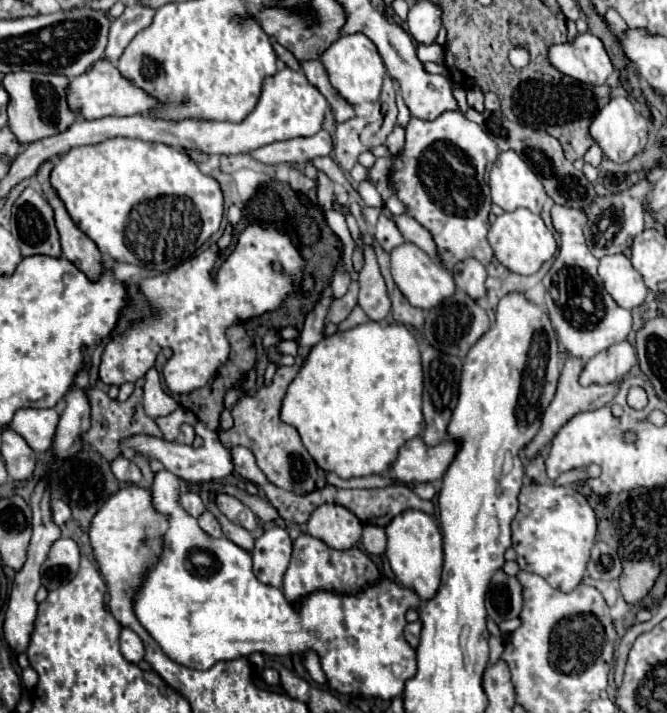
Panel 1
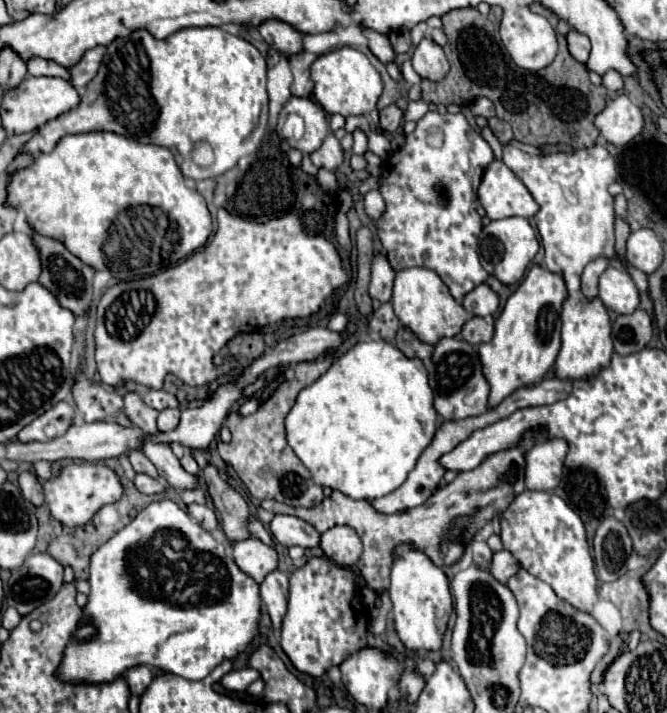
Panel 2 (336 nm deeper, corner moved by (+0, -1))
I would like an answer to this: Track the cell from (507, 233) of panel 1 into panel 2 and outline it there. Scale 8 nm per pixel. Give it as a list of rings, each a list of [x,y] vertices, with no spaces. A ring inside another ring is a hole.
[[[507,217],[491,221],[487,227],[481,229],[479,235],[479,247],[481,247],[481,263],[489,275],[495,275],[501,283],[511,285],[523,279],[527,265],[537,255],[541,243],[537,231],[531,227],[531,223],[525,217]]]

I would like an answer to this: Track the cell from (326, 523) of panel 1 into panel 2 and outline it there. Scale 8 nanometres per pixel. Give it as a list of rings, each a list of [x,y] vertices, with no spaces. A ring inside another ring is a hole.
[[[335,525],[321,533],[321,549],[325,555],[341,567],[351,567],[359,561],[361,555],[361,539],[353,527]]]

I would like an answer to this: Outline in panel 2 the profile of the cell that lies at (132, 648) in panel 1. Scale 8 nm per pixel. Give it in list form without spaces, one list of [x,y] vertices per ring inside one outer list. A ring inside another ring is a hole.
[[[131,667],[131,671],[127,671],[127,683],[131,687],[133,695],[141,695],[147,685],[151,683],[153,675],[149,671],[149,667]]]

